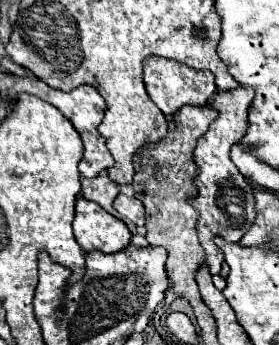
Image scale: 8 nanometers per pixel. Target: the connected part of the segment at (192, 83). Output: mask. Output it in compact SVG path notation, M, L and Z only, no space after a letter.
M150 56L142 64L144 64L144 84L146 84L146 92L148 92L148 96L154 100L154 104L166 116L174 114L176 110L180 110L186 104L190 104L190 106L202 106L216 92L214 74L212 72L194 70L194 68L190 68L186 64L180 64L176 60L168 60L168 58L160 58L160 56Z

